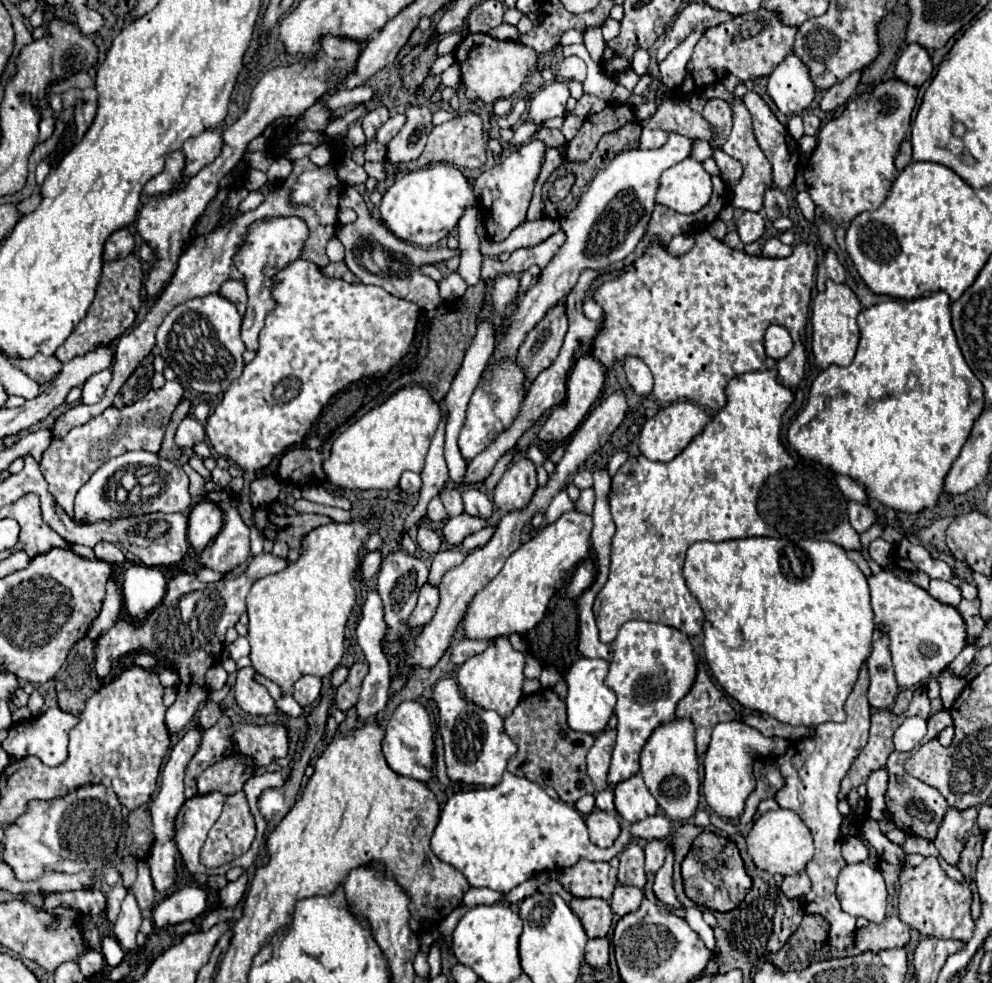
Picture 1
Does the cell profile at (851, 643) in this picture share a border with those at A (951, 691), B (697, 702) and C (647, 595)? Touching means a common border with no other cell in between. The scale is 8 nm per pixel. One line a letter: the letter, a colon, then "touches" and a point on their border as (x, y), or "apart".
A: apart
B: touches (719, 687)
C: touches (735, 539)

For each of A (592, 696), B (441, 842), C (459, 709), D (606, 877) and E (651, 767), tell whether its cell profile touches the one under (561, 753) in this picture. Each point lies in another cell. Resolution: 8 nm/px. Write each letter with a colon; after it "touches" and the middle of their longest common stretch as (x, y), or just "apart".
A: touches (570, 726)
B: touches (527, 777)
C: touches (514, 743)
D: apart
E: apart

